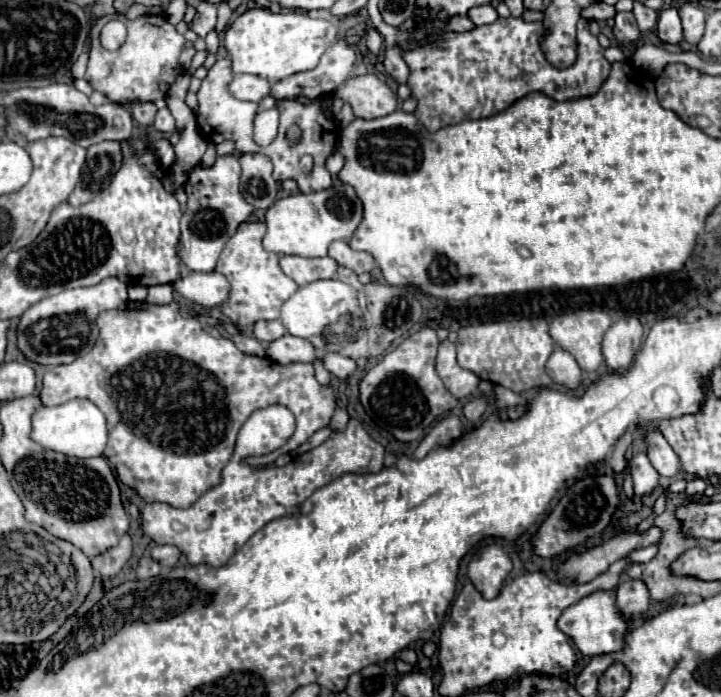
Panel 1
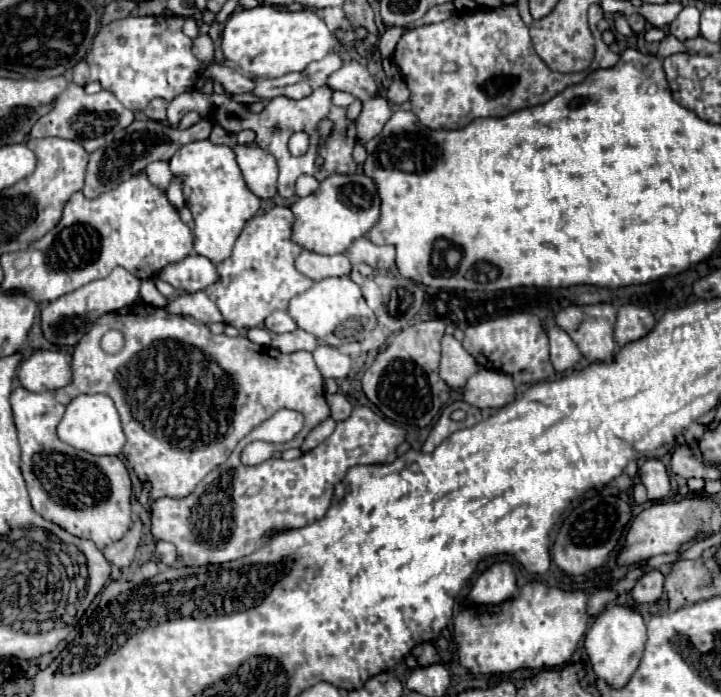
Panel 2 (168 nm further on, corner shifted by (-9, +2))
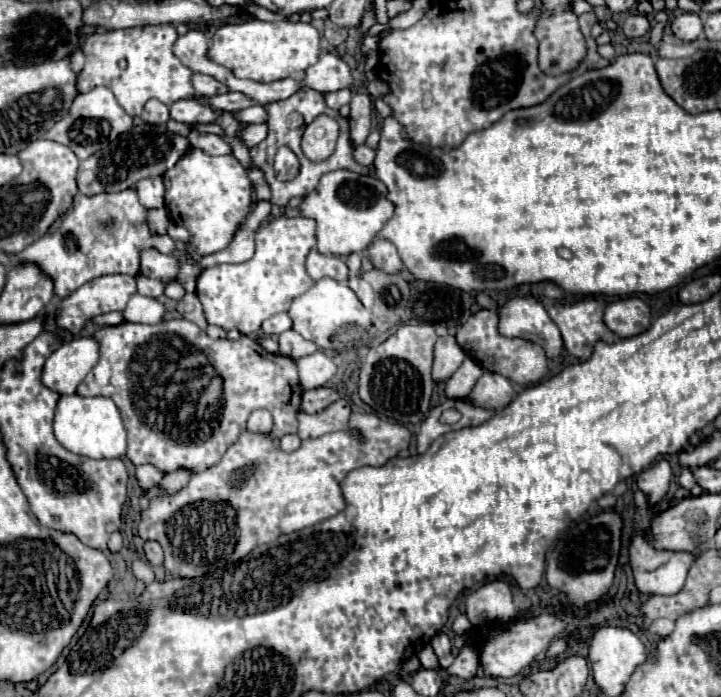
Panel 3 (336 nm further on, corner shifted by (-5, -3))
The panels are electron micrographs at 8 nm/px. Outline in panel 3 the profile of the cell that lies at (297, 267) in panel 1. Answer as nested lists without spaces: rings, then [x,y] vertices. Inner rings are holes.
[[[310,250],[306,258],[306,272],[312,280],[334,278],[336,282],[348,280],[348,266],[338,256],[324,256],[318,250]]]

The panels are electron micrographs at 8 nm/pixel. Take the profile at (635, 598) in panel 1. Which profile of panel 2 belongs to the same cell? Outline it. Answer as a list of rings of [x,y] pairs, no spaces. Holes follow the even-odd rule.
[[[650,571],[638,579],[638,583],[632,589],[632,597],[638,603],[654,603],[660,599],[662,587],[664,587],[664,575],[660,571]]]

